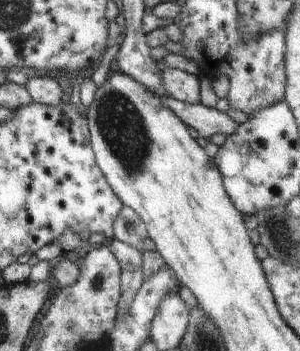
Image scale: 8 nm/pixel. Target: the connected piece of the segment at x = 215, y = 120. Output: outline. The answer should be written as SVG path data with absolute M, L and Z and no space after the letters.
M156 96L157 100L163 103L163 106L170 108L172 113L176 117L179 117L188 127L194 127L201 137L205 137L210 140L212 137L216 136L231 136L240 125L235 122L226 114L226 112L220 112L217 108L209 108L200 104L189 104L186 102L181 102L180 100L175 100L174 98L160 98Z

